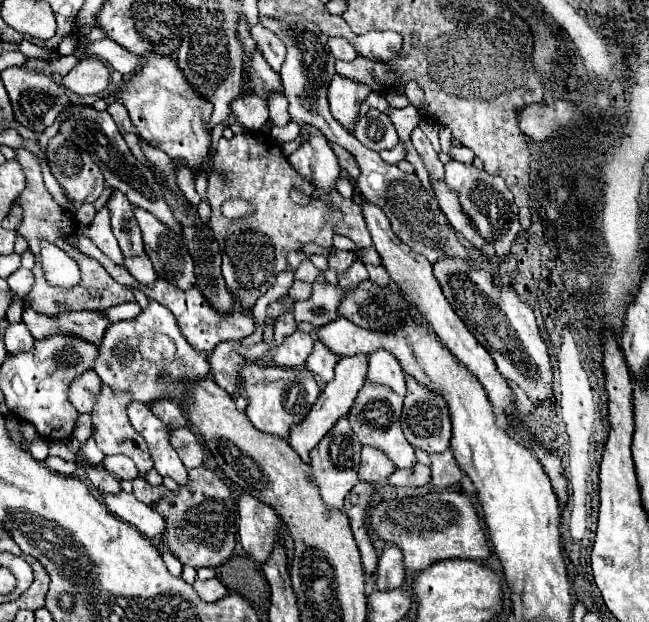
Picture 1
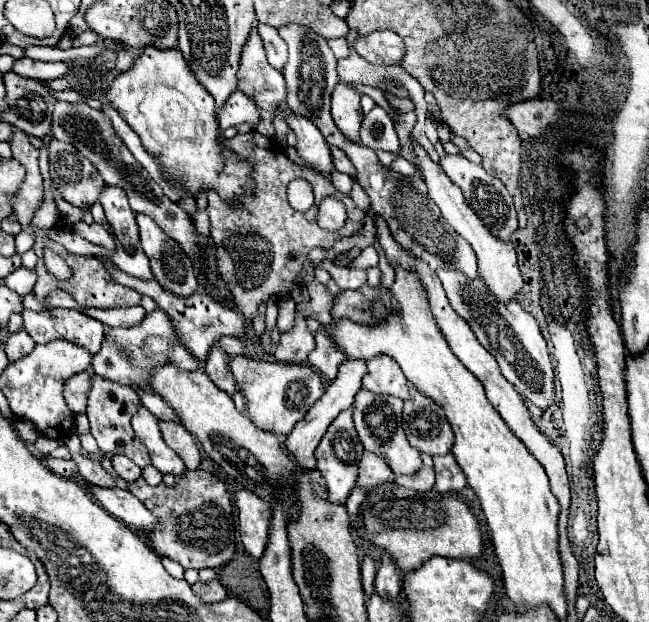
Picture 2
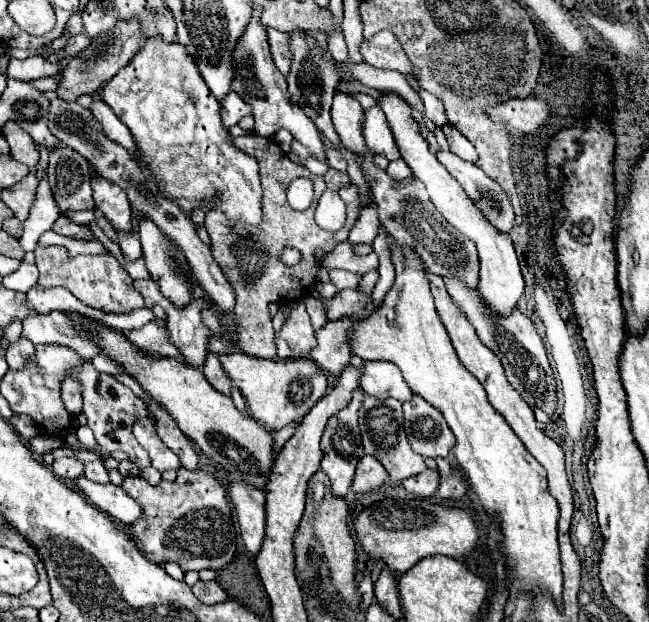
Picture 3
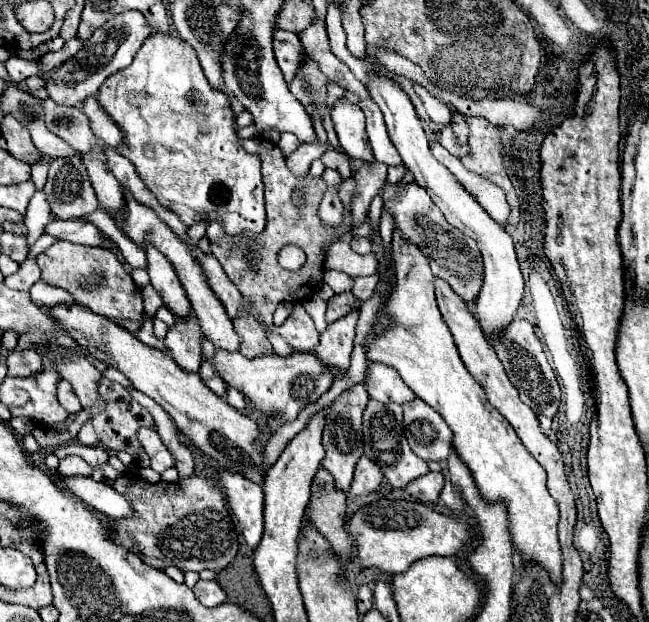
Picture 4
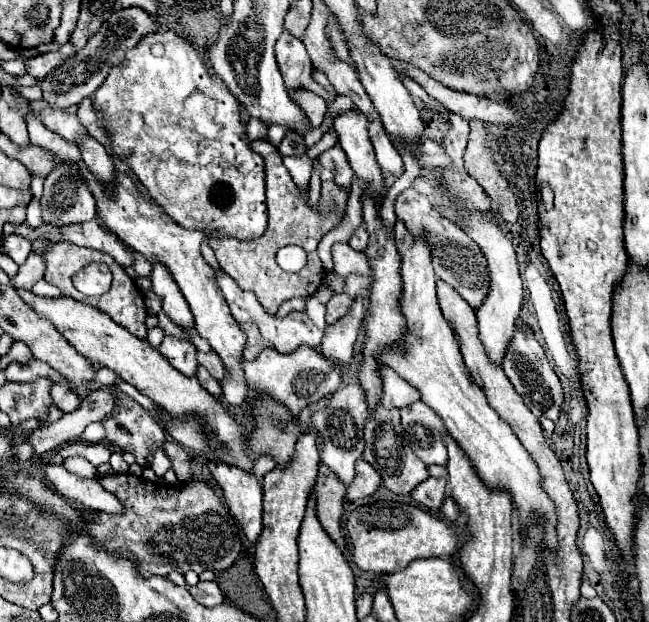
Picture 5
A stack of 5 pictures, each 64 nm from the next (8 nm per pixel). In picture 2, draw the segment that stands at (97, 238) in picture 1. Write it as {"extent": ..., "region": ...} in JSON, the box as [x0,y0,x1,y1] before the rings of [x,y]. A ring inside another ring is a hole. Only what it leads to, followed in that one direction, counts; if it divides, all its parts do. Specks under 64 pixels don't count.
{"extent":[74,222,116,252],"region":[[[78,222],[74,224],[74,232],[82,236],[82,238],[86,238],[86,240],[94,242],[94,244],[104,246],[104,248],[106,248],[106,250],[110,250],[110,252],[114,252],[114,250],[116,250],[114,238],[112,238],[112,236],[106,232],[106,228],[104,228],[104,226],[100,226],[100,224],[92,224],[92,226],[86,226],[86,228],[79,228]]]}

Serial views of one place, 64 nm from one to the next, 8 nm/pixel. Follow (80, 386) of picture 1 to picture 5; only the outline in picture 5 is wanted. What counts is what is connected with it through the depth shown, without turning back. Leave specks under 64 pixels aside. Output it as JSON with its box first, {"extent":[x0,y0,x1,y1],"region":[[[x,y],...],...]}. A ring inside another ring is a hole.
{"extent":[50,384,80,414],"region":[[[54,384],[54,386],[50,388],[50,394],[52,394],[54,404],[56,404],[64,414],[76,410],[78,404],[80,404],[80,398],[78,398],[68,386],[64,386],[64,384]]]}

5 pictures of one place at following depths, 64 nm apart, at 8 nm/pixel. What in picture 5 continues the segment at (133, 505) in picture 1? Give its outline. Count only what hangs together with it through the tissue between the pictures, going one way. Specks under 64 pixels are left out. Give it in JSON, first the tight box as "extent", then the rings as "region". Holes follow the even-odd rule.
{"extent":[42,464,122,512],"region":[[[46,464],[42,468],[44,480],[64,498],[80,502],[84,508],[100,510],[100,512],[120,512],[122,504],[114,498],[114,494],[106,494],[96,478],[82,478],[78,474],[72,474],[64,470],[64,466]]]}

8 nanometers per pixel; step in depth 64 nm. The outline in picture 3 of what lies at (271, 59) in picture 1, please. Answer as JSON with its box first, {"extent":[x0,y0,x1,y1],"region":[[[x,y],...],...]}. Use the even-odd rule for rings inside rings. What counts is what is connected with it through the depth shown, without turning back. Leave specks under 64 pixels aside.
{"extent":[268,28,292,76],"region":[[[270,28],[268,30],[268,42],[270,42],[274,64],[286,76],[290,72],[290,64],[292,64],[292,52],[290,52],[290,46],[288,46],[290,36],[286,32],[280,32],[280,30]]]}

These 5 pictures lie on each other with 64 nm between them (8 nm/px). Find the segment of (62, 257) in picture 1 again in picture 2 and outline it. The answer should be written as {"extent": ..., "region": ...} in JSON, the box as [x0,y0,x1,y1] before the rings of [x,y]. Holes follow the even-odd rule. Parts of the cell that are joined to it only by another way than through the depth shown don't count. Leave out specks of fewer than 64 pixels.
{"extent":[44,248,72,280],"region":[[[46,248],[46,252],[44,252],[44,262],[46,262],[46,266],[48,266],[48,272],[54,274],[56,278],[60,278],[60,280],[68,280],[68,278],[70,278],[72,272],[70,272],[68,264],[66,264],[64,258],[60,258],[56,252],[52,252],[52,250]]]}

